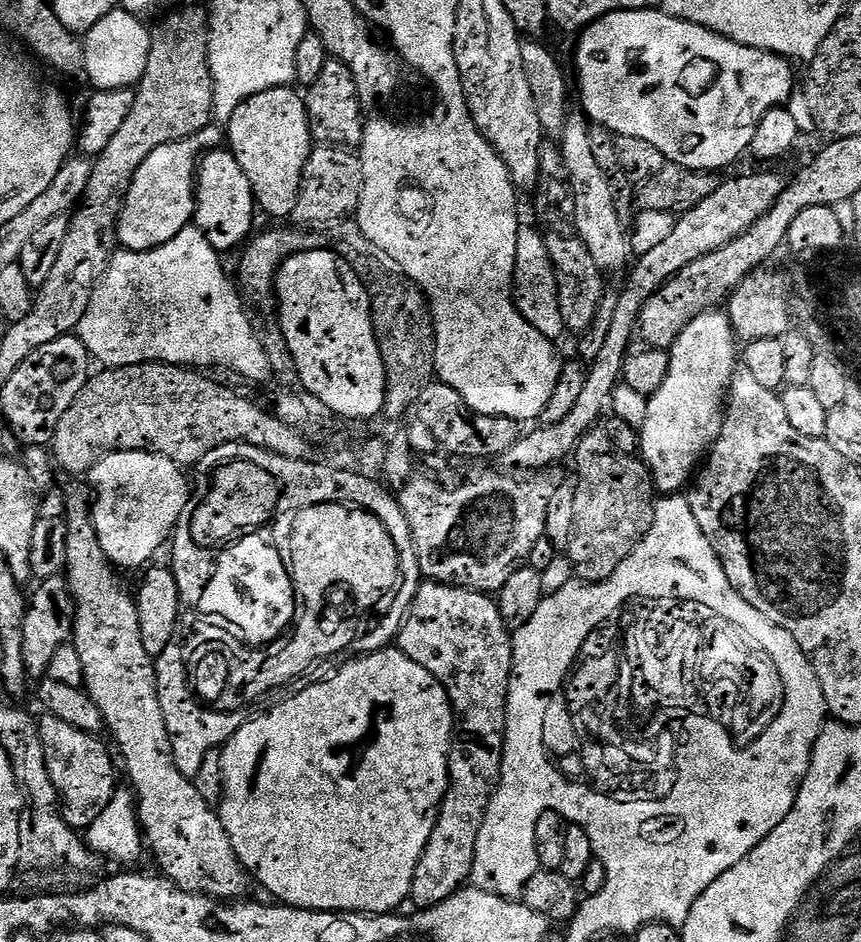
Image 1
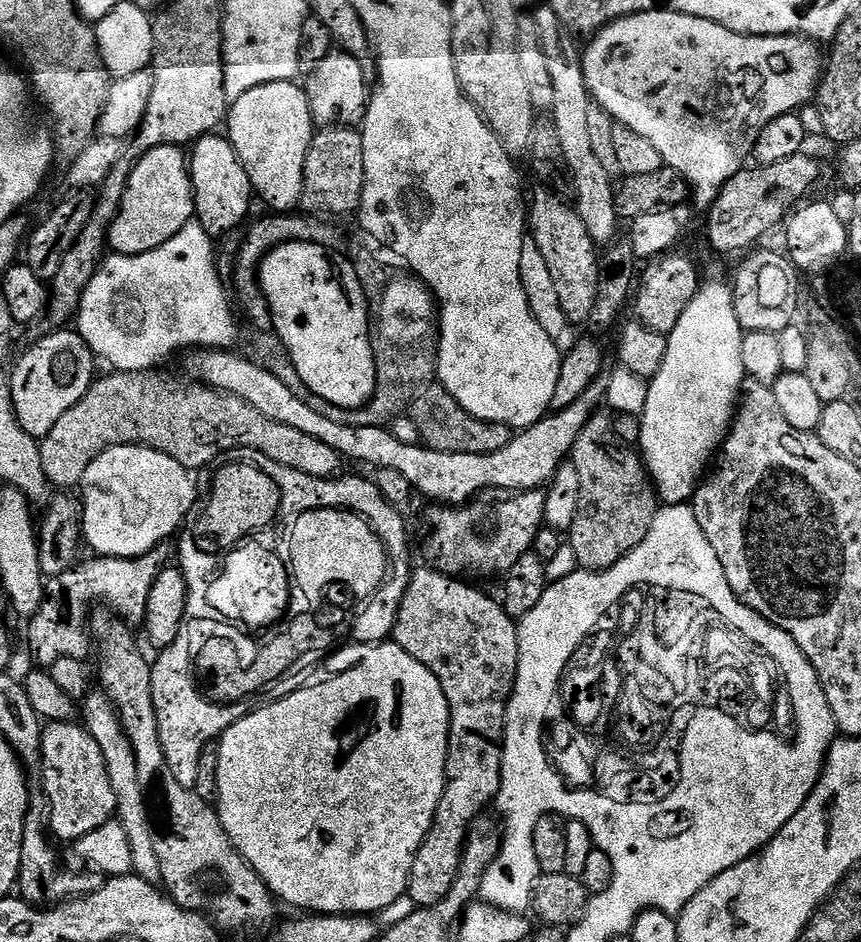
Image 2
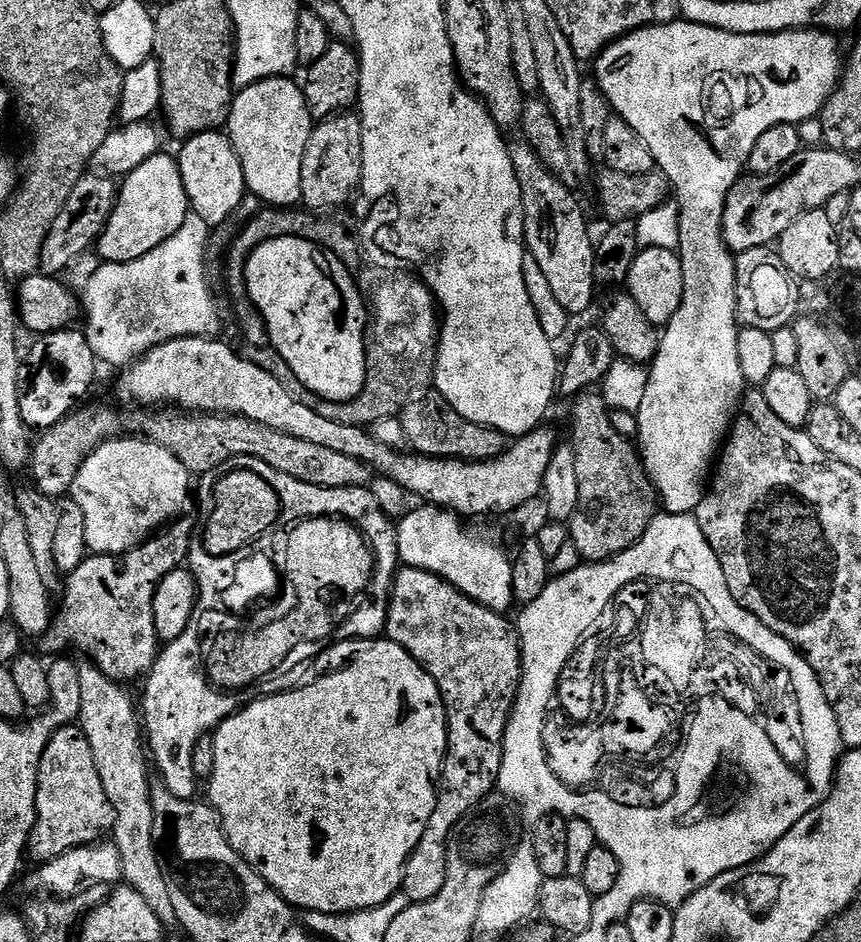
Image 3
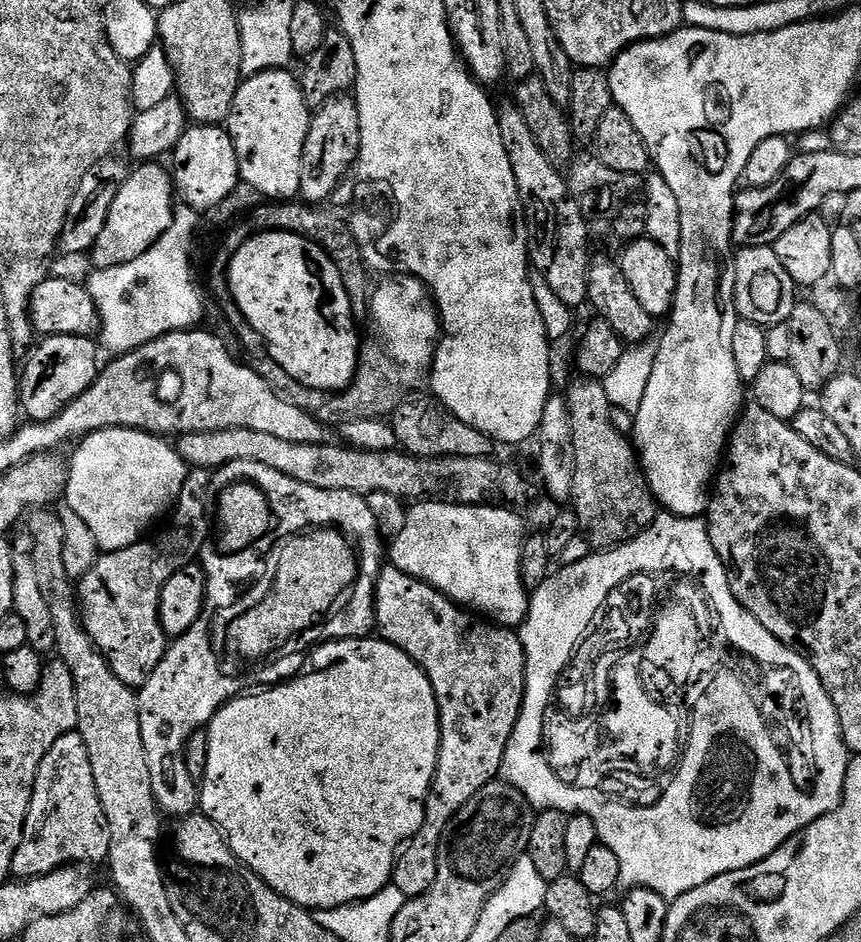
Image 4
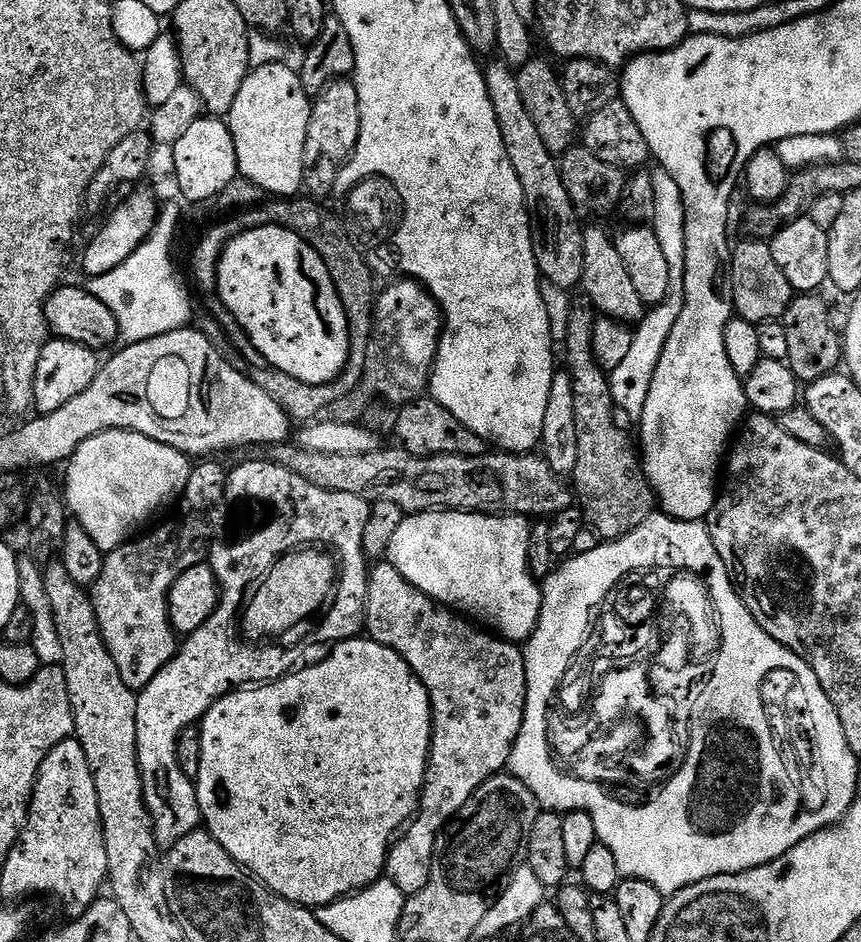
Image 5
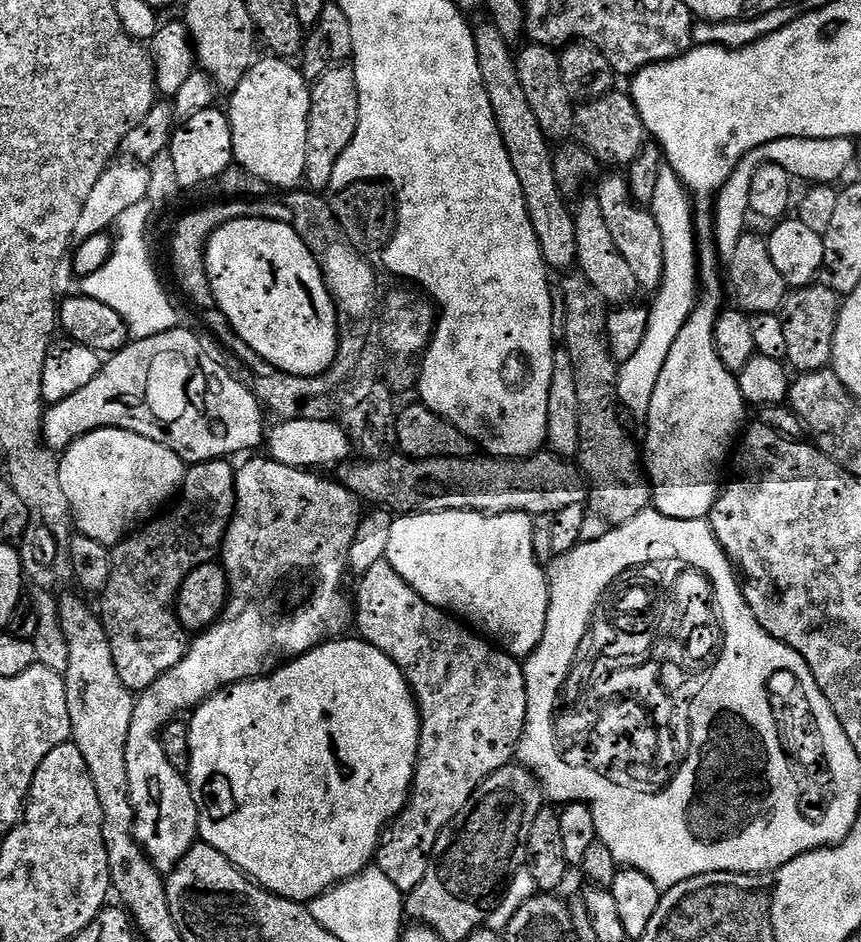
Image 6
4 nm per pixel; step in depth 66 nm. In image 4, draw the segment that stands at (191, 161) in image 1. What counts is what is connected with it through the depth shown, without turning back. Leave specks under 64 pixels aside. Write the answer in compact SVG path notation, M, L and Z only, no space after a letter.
M144 162L133 167L128 173L126 182L118 190L118 198L114 198L114 206L110 206L110 218L106 218L106 226L102 226L102 234L98 234L98 242L94 242L90 253L92 268L113 268L119 264L130 262L146 250L150 250L170 230L174 203L174 185L172 173L160 162Z

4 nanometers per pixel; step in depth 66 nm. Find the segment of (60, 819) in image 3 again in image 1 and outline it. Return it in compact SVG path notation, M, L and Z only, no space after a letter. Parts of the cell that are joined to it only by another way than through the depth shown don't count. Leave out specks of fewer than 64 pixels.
M44 714L39 717L40 734L46 756L46 767L50 780L60 799L60 810L64 820L75 830L86 830L106 810L110 798L117 790L116 768L112 756L99 735L78 730L62 718Z

